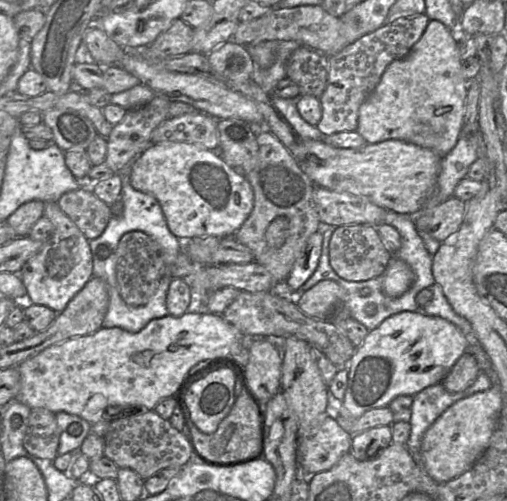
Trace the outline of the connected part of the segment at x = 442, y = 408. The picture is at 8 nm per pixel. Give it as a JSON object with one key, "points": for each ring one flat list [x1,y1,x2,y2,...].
{"points":[[479,372,474,383,462,392,449,392,441,383,429,386,413,396,411,405,411,433,406,448,415,462,422,466,420,450,427,429,455,402,491,387,489,377]]}

